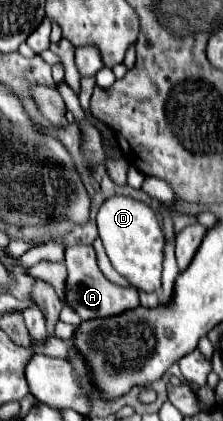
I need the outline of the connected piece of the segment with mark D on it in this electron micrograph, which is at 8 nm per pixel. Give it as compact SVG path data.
M113 196L103 202L97 214L99 236L107 250L113 268L125 276L131 286L143 292L161 292L161 272L163 272L163 248L165 236L157 220L155 210L131 196Z

